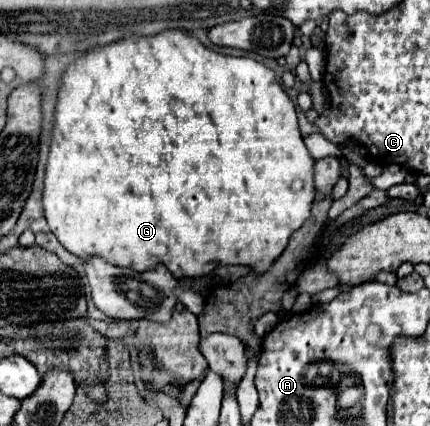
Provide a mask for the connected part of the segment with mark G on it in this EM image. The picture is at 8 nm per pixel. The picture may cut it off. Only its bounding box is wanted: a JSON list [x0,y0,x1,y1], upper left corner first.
[42,29,314,279]

